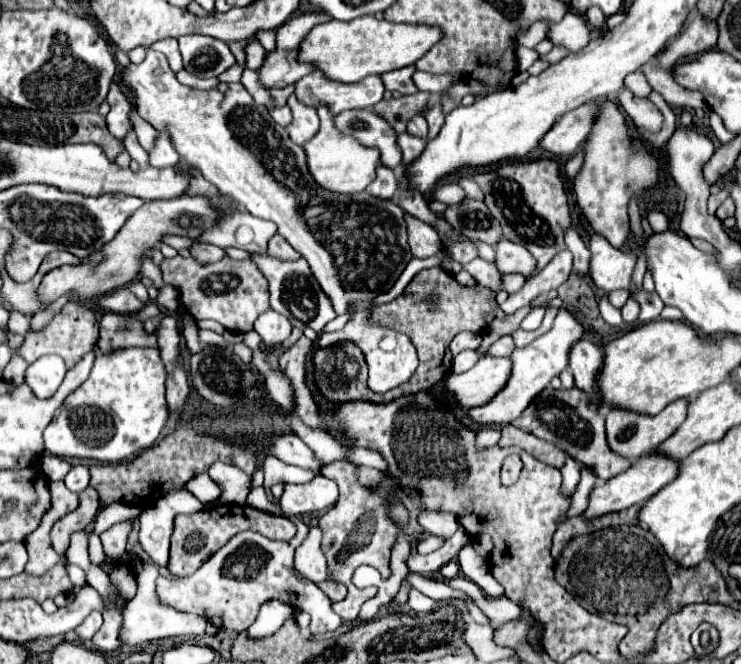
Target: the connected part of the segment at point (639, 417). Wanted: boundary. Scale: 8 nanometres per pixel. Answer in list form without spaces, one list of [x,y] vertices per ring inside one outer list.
[[[678,398],[656,416],[648,416],[648,414],[624,410],[624,408],[610,408],[606,414],[606,436],[608,436],[610,448],[620,456],[630,458],[632,462],[638,460],[640,456],[650,454],[652,450],[658,448],[658,444],[662,444],[668,436],[672,436],[678,430],[678,426],[686,420],[688,404],[690,404],[690,398]]]

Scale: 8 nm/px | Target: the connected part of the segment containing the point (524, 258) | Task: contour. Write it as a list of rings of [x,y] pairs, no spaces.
[[[502,238],[496,244],[496,260],[494,260],[494,264],[496,264],[498,272],[504,272],[504,274],[508,274],[508,272],[520,272],[520,274],[528,276],[534,270],[536,260],[520,244],[512,244],[512,242],[508,242],[508,240]]]

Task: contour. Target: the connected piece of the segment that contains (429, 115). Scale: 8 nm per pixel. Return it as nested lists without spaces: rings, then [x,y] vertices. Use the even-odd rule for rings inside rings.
[[[436,98],[434,108],[432,108],[430,112],[426,112],[426,120],[428,120],[428,124],[430,124],[428,140],[434,140],[436,134],[440,132],[442,124],[444,124],[444,120],[446,120],[446,114],[444,114],[444,110],[442,110],[442,100],[440,100],[440,98]]]

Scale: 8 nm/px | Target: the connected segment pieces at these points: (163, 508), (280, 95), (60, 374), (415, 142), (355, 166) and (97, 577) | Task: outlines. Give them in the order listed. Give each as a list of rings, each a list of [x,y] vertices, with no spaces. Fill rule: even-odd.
[[[170,490],[140,514],[140,544],[160,568],[168,566],[172,522],[176,514],[202,510],[204,504],[188,490]]]
[[[294,84],[290,86],[284,86],[284,88],[274,88],[270,90],[270,94],[276,98],[276,106],[284,106],[286,104],[286,98],[294,92]]]
[[[42,356],[26,370],[26,384],[34,396],[50,398],[60,388],[66,374],[66,364],[60,356]]]
[[[404,132],[404,134],[398,136],[398,146],[400,146],[400,150],[402,150],[402,160],[404,160],[404,164],[412,164],[412,162],[424,152],[426,140],[414,138],[414,136],[410,136],[410,134]]]
[[[320,104],[316,110],[320,116],[320,130],[304,146],[306,156],[308,156],[308,168],[314,176],[314,180],[320,186],[324,186],[332,192],[340,192],[340,194],[364,192],[366,186],[376,178],[376,168],[380,166],[380,152],[376,148],[362,146],[352,136],[340,136],[332,124],[332,114],[328,108],[324,108],[324,104]]]
[[[90,566],[88,568],[88,572],[86,572],[86,582],[92,586],[92,588],[96,588],[96,590],[100,590],[102,594],[104,594],[104,598],[110,594],[110,590],[112,590],[112,586],[110,586],[110,580],[108,580],[108,574],[102,570],[102,568],[98,568],[98,566]]]

